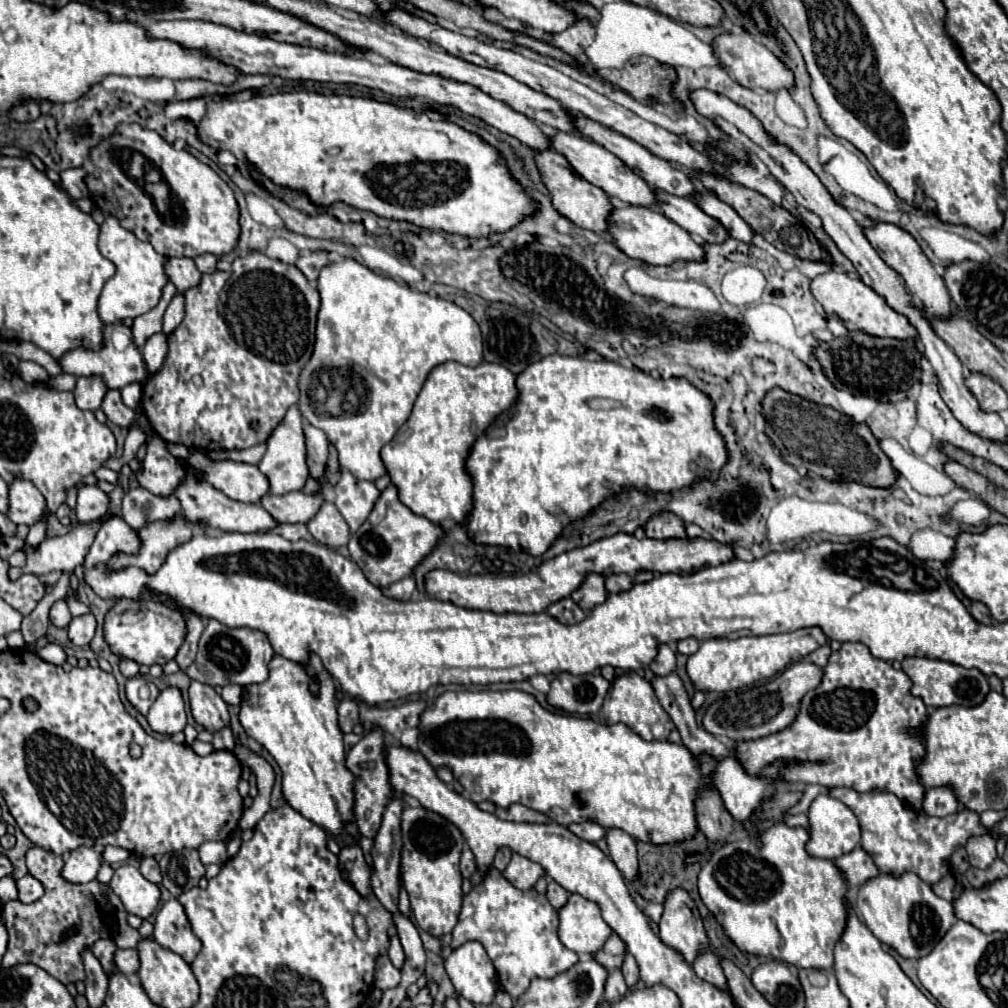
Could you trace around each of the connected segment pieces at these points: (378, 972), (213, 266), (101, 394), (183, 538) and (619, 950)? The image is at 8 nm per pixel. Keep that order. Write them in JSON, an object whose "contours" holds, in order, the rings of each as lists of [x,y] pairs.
{"contours":[[[[383,954],[377,958],[377,966],[375,966],[375,986],[379,990],[387,990],[399,984],[399,970],[391,964],[389,954]]],[[[203,254],[201,258],[195,258],[195,264],[201,274],[213,274],[217,270],[217,262],[219,262],[219,258],[213,254]]],[[[79,376],[73,394],[75,394],[75,402],[81,410],[95,412],[101,408],[101,402],[105,400],[107,390],[109,388],[105,386],[101,376]]],[[[183,516],[169,522],[147,524],[145,528],[139,530],[139,536],[141,536],[139,554],[113,556],[109,562],[109,568],[119,570],[125,566],[139,566],[145,572],[155,572],[163,564],[169,550],[173,550],[181,542],[187,542],[193,536],[193,530],[201,530],[201,526],[185,522]]],[[[613,932],[613,934],[609,936],[609,942],[605,942],[603,950],[597,952],[593,958],[595,958],[597,962],[601,962],[607,970],[615,970],[615,968],[621,968],[621,964],[623,964],[623,960],[625,960],[625,952],[627,952],[625,942],[621,940],[619,934]]]]}

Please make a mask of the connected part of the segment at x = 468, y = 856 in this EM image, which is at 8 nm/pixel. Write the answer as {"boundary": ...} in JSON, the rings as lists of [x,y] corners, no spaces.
{"boundary":[[[465,848],[465,850],[461,852],[461,874],[463,874],[465,878],[469,878],[469,876],[475,872],[475,868],[477,868],[475,856],[473,856],[473,852],[471,852],[469,848]]]}

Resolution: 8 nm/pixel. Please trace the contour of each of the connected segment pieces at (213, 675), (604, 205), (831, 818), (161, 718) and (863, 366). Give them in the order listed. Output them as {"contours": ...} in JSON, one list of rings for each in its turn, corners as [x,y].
{"contours":[[[[209,620],[207,628],[203,630],[203,636],[199,640],[199,652],[189,666],[187,676],[193,680],[199,680],[207,686],[227,686],[227,684],[261,684],[269,678],[269,662],[275,656],[269,640],[265,634],[255,632],[251,628],[227,628],[217,620]]],[[[553,148],[535,150],[535,164],[539,168],[541,182],[549,190],[551,202],[559,214],[563,214],[565,218],[569,218],[573,224],[577,224],[581,228],[593,230],[597,234],[605,232],[605,220],[607,220],[609,210],[613,206],[601,188],[597,188],[597,186],[585,182],[581,176],[577,176],[577,172],[569,166],[569,162],[559,152],[555,152]]],[[[817,796],[809,808],[809,820],[811,820],[809,832],[811,840],[807,844],[807,852],[815,858],[835,860],[861,844],[861,826],[857,816],[853,814],[853,810],[849,810],[849,806],[845,806],[841,800],[833,796]]],[[[165,688],[147,714],[149,726],[159,734],[175,734],[187,726],[185,700],[179,688]]],[[[853,332],[847,338],[821,342],[815,348],[815,358],[825,368],[827,378],[837,388],[843,388],[851,394],[881,398],[919,384],[921,354],[913,342],[901,342],[893,338],[873,338],[865,332]]]]}

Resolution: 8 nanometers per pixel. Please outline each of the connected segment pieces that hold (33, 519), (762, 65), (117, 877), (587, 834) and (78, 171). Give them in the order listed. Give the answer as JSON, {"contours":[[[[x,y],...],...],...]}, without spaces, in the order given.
{"contours":[[[[15,480],[9,486],[9,518],[15,524],[33,526],[49,514],[43,494],[27,480]]],[[[741,32],[741,34],[719,34],[713,40],[713,54],[717,58],[717,62],[745,88],[751,90],[769,90],[769,92],[779,92],[783,88],[791,88],[793,86],[793,74],[791,70],[787,70],[783,66],[781,60],[777,60],[763,44],[757,44],[749,32]]],[[[121,864],[113,872],[109,886],[119,896],[129,914],[147,918],[159,906],[159,888],[153,882],[145,880],[135,866]]],[[[595,822],[571,824],[571,826],[569,826],[569,830],[571,830],[575,836],[579,836],[579,838],[583,838],[583,840],[591,842],[591,844],[595,844],[597,840],[601,840],[601,838],[605,836],[605,828],[601,828],[601,826],[599,826],[599,824],[595,824]]],[[[71,168],[71,170],[61,172],[63,188],[67,190],[71,198],[89,198],[91,196],[85,184],[85,176],[87,176],[87,170],[83,168]]]]}

